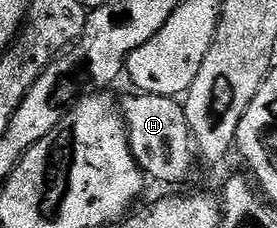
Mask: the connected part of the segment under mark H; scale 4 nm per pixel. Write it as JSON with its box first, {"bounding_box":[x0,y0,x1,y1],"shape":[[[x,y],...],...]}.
{"bounding_box":[121,92,196,185],"shape":[[[135,92],[134,97],[121,98],[122,117],[130,140],[130,150],[136,163],[147,178],[174,185],[190,173],[196,162],[194,136],[190,134],[186,110],[173,97],[161,97],[151,93]]]}

